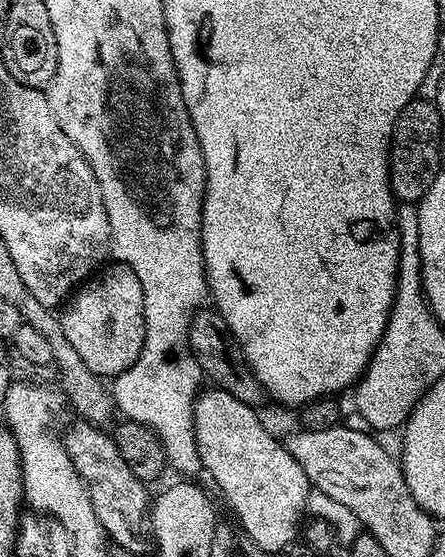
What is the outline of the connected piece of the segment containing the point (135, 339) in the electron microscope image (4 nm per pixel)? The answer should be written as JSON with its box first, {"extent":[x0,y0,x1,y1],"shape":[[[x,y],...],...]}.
{"extent":[61,269,143,377],"shape":[[[133,269],[103,270],[96,270],[85,285],[70,296],[69,302],[62,308],[61,318],[65,337],[69,337],[81,361],[85,361],[85,365],[89,365],[89,369],[100,377],[114,377],[125,368],[132,367],[143,348],[143,298],[141,283],[136,280],[137,273],[133,273]]]}

